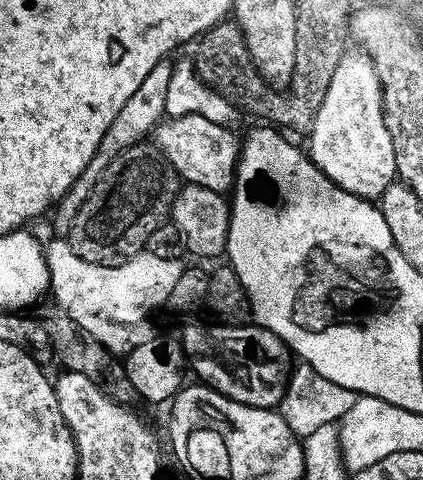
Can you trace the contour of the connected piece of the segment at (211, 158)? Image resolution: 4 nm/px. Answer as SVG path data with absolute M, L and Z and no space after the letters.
M186 114L184 118L168 117L159 122L153 131L153 142L184 183L223 194L232 189L233 167L241 149L240 139L231 133L228 127L213 124L205 116Z

